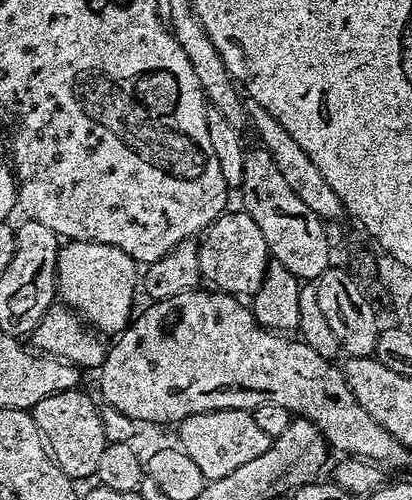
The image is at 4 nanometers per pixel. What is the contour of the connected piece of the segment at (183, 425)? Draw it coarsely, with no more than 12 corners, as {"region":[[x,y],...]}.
{"region":[[205,411],[177,442],[206,480],[268,453],[249,411]]}

